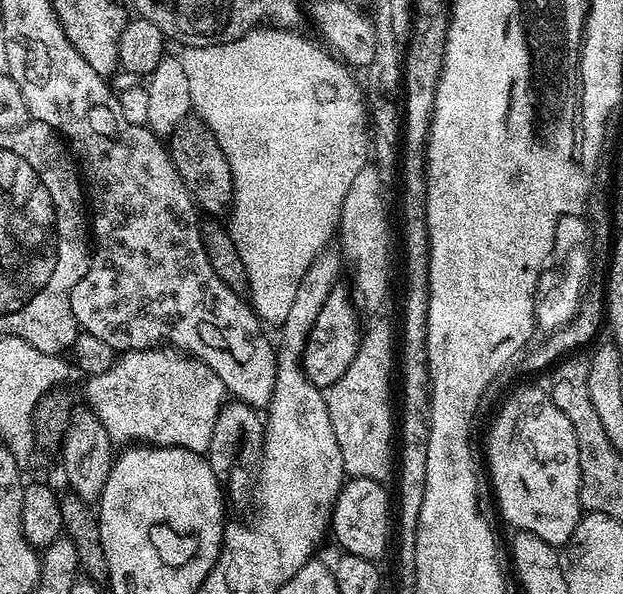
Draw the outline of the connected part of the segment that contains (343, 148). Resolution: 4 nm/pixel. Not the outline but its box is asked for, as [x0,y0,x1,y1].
[179,24,370,324]

